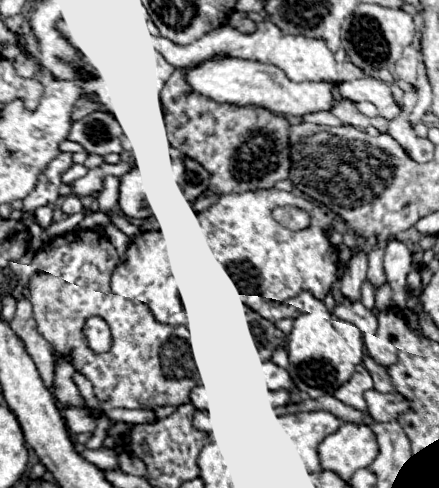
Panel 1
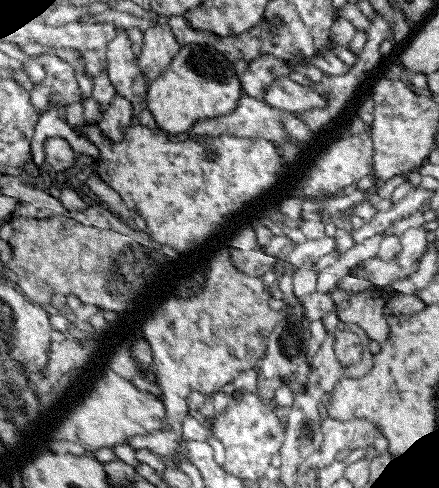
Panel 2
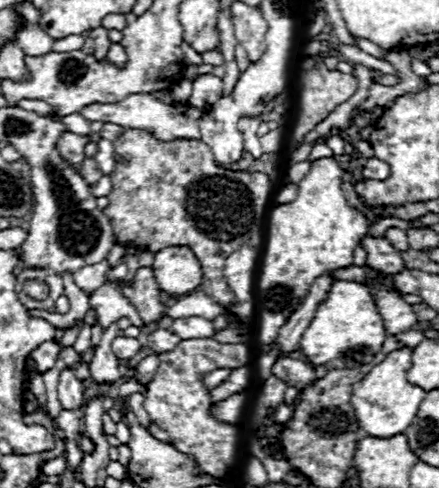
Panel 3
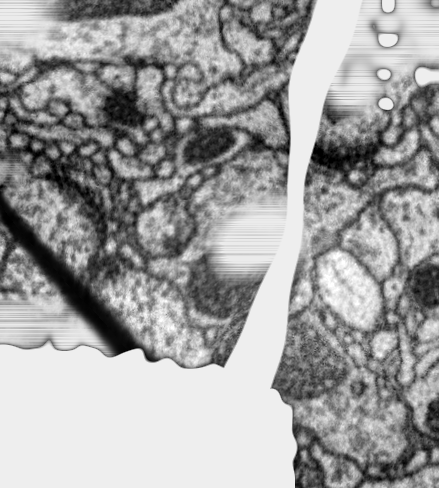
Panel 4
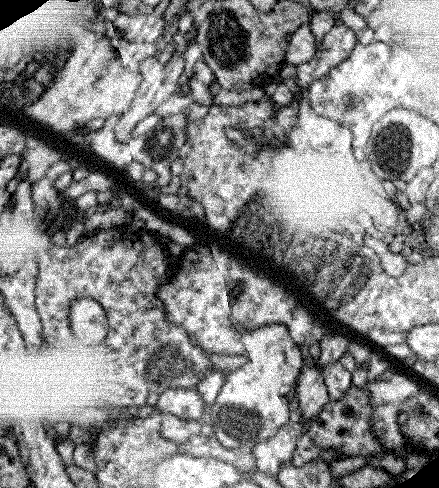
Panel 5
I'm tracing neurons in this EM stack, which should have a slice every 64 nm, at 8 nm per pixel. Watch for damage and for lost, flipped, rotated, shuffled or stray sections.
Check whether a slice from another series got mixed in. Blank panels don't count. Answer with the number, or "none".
none

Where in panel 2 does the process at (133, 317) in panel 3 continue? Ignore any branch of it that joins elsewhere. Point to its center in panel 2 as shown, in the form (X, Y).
(305, 279)

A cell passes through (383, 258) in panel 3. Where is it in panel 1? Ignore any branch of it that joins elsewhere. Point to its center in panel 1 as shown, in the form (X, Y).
(355, 276)

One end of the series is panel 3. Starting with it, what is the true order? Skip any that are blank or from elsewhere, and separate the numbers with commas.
3, 2, 4, 5, 1

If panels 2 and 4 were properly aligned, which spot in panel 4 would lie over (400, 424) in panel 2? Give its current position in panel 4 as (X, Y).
(203, 11)

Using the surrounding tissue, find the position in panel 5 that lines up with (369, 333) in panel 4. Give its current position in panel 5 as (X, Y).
(369, 219)

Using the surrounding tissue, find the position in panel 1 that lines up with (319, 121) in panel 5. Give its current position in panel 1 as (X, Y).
(295, 35)

